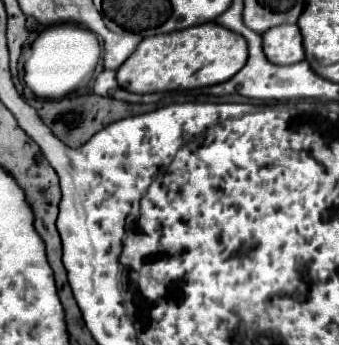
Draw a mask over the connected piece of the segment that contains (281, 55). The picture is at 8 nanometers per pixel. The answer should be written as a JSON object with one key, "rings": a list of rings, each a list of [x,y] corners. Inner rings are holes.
{"rings":[[[281,25],[263,33],[263,51],[275,65],[291,65],[305,59],[303,37],[297,25]]]}

